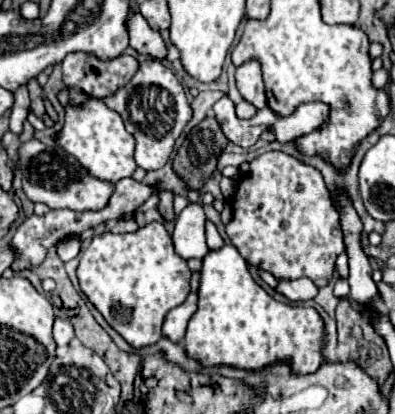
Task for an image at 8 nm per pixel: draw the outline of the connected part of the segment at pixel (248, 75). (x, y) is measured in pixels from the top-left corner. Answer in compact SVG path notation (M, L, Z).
M255 58L249 60L249 62L243 62L241 66L237 66L235 78L237 78L239 92L243 94L243 98L247 102L251 102L255 108L267 106L265 86L263 86L263 78L261 78L261 66Z

